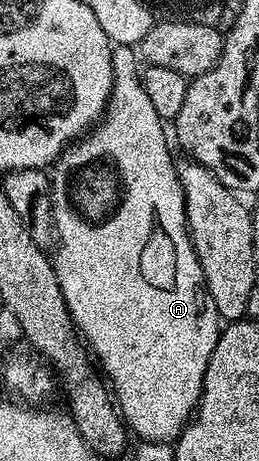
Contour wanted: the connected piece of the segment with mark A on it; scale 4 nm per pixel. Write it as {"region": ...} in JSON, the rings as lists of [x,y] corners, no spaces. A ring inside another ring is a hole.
{"region":[[[120,47],[113,52],[113,83],[108,108],[105,109],[103,117],[87,133],[73,141],[51,166],[50,194],[52,223],[55,226],[54,248],[56,247],[56,253],[51,254],[51,259],[54,271],[58,275],[58,283],[62,287],[68,313],[72,316],[73,326],[77,334],[86,342],[87,348],[94,354],[114,394],[114,400],[120,410],[120,416],[124,418],[125,426],[135,436],[137,433],[137,438],[144,441],[172,443],[192,420],[196,408],[200,405],[206,367],[210,363],[210,355],[214,355],[214,347],[220,338],[222,319],[218,315],[218,307],[214,307],[214,299],[210,299],[210,291],[204,278],[204,268],[198,263],[198,255],[192,246],[180,170],[177,162],[172,162],[172,149],[168,146],[167,135],[164,134],[166,121],[158,115],[158,111],[154,111],[154,103],[150,103],[150,95],[146,95],[142,69],[139,64],[136,66],[135,56],[137,57],[137,54],[128,47]]]}

